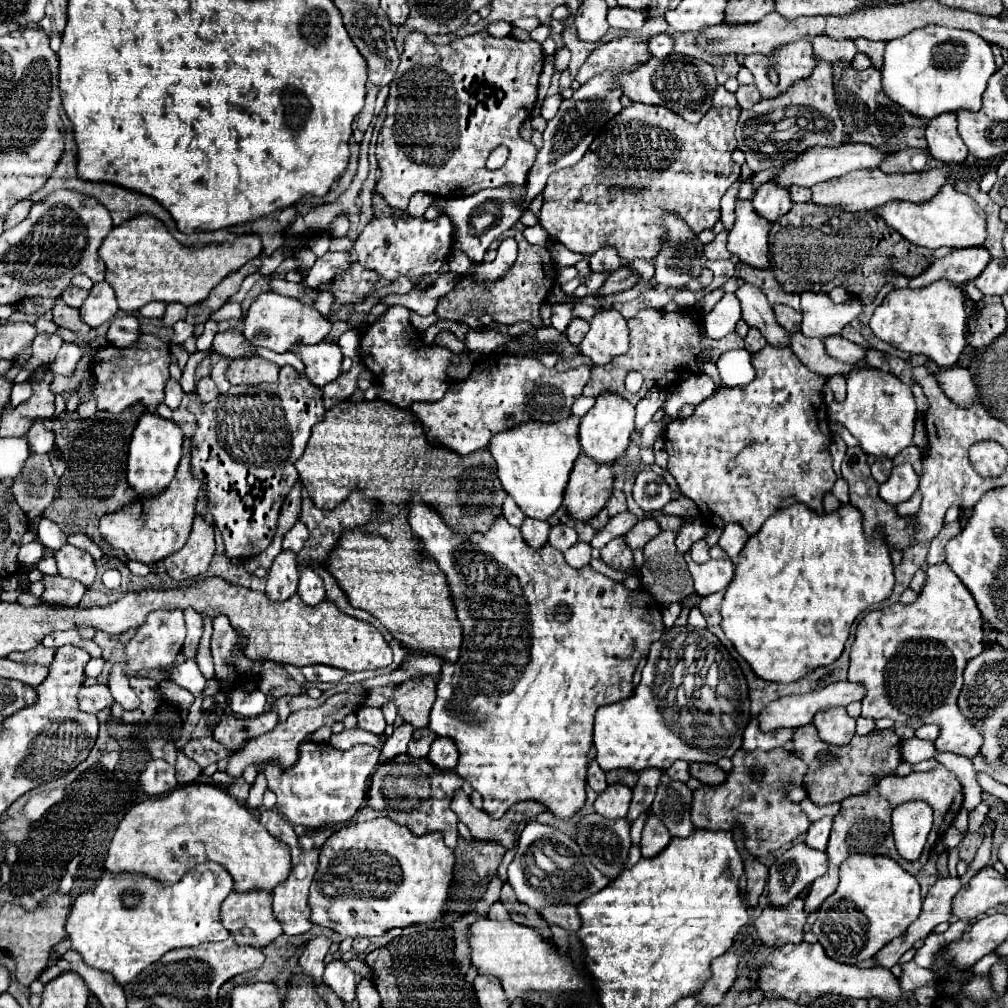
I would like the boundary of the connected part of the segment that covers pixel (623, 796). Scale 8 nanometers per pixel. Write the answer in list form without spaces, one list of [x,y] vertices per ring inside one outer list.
[[[613,784],[607,788],[607,792],[599,794],[595,800],[595,812],[605,818],[625,818],[631,802],[631,790],[623,784]]]

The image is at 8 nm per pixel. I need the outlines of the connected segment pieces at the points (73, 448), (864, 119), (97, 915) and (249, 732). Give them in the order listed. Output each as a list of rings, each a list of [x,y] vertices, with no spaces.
[[[129,408],[127,412],[111,416],[109,420],[103,418],[81,420],[77,412],[73,412],[71,416],[63,414],[57,420],[51,418],[45,422],[47,428],[55,432],[57,448],[65,456],[67,470],[61,478],[59,496],[43,516],[57,522],[65,534],[79,532],[87,534],[93,540],[101,540],[97,538],[99,518],[135,502],[137,498],[135,490],[127,484],[125,478],[125,462],[127,462],[129,438],[141,414],[143,414],[141,408]]]
[[[833,64],[835,74],[835,94],[837,104],[841,108],[843,116],[843,142],[845,144],[869,144],[873,148],[879,148],[881,152],[899,152],[907,148],[927,150],[925,140],[925,128],[927,120],[919,120],[917,116],[911,116],[909,112],[903,112],[897,104],[891,104],[887,96],[883,96],[881,88],[881,72],[875,68],[855,72],[851,64]]]
[[[211,862],[197,864],[177,884],[171,884],[171,888],[159,888],[159,884],[151,884],[151,880],[141,878],[143,876],[139,876],[139,880],[135,880],[135,876],[123,876],[123,880],[111,880],[111,876],[103,872],[93,892],[77,896],[67,918],[67,936],[71,940],[71,950],[79,952],[87,966],[109,972],[119,986],[127,986],[141,970],[157,962],[165,952],[173,948],[193,948],[203,942],[221,942],[229,938],[229,932],[219,920],[221,902],[233,890],[233,878],[229,876],[229,872],[225,872],[225,868]]]
[[[271,710],[263,716],[257,716],[255,720],[243,720],[243,718],[225,718],[217,724],[213,730],[213,738],[223,744],[229,752],[237,752],[239,746],[247,740],[253,740],[277,726],[277,714]]]

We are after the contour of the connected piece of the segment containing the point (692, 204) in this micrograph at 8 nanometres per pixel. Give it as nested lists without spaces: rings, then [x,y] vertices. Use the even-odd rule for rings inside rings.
[[[635,102],[615,116],[607,126],[595,136],[585,156],[567,170],[557,170],[549,176],[547,188],[543,190],[541,226],[549,232],[555,242],[571,248],[573,252],[595,254],[603,246],[617,250],[623,262],[633,262],[635,258],[651,260],[659,254],[665,244],[661,216],[667,212],[679,214],[693,234],[711,230],[719,220],[719,200],[727,188],[739,178],[739,164],[731,160],[737,148],[735,126],[739,118],[739,108],[711,108],[699,124],[687,124],[679,120],[667,108],[655,108]]]

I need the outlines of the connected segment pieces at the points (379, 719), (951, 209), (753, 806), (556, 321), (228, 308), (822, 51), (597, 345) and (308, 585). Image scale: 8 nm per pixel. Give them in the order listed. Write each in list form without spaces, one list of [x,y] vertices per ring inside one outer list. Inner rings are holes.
[[[361,708],[357,712],[357,728],[361,730],[367,730],[367,732],[373,732],[373,734],[383,734],[385,730],[385,718],[383,718],[383,712],[379,708]]]
[[[945,184],[939,190],[939,196],[931,198],[927,204],[887,204],[877,212],[883,220],[895,228],[905,240],[915,246],[929,250],[947,246],[947,248],[987,248],[989,234],[985,224],[985,212],[977,202],[963,192],[957,192],[951,184]]]
[[[783,748],[769,752],[737,750],[737,754],[733,756],[733,772],[729,774],[725,784],[703,786],[693,792],[691,822],[695,828],[705,830],[733,830],[735,826],[739,826],[745,834],[743,846],[747,848],[747,852],[751,852],[753,856],[767,856],[769,852],[805,834],[811,824],[801,806],[789,802],[783,794],[783,788],[789,782],[803,784],[805,768],[807,766],[793,752],[785,752]],[[753,766],[765,768],[765,776],[761,782],[751,778]]]
[[[555,304],[553,306],[553,316],[551,316],[551,326],[559,332],[565,332],[569,322],[571,322],[571,304]]]
[[[227,302],[227,304],[223,304],[213,316],[211,316],[213,320],[217,320],[217,322],[221,322],[221,320],[243,320],[243,312],[241,312],[241,304],[239,302]]]
[[[819,36],[811,44],[813,44],[815,60],[825,60],[829,64],[851,62],[857,54],[857,48],[851,40],[827,40],[825,36]]]
[[[599,310],[591,330],[579,344],[579,352],[591,358],[591,366],[603,366],[629,350],[629,328],[617,310]]]
[[[301,568],[301,578],[299,578],[299,588],[297,594],[307,606],[315,606],[325,598],[325,588],[323,580],[313,568]]]

